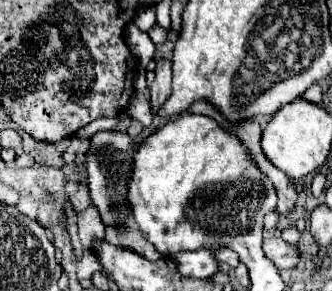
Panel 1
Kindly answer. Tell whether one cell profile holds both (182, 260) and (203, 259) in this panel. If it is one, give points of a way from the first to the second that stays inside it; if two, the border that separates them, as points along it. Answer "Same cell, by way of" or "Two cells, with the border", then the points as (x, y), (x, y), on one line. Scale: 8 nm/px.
Same cell, by way of (192, 259)

